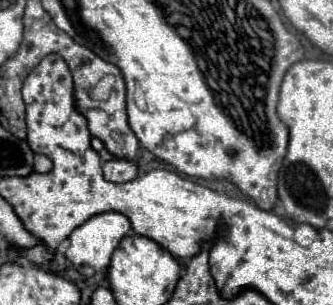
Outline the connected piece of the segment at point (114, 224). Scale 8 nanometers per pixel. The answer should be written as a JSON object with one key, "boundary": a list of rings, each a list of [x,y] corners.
{"boundary":[[[109,211],[109,213],[99,213],[93,215],[91,219],[87,219],[83,225],[79,225],[71,235],[69,241],[71,245],[65,251],[65,257],[73,263],[73,267],[85,275],[85,277],[93,277],[97,273],[101,273],[103,269],[109,267],[111,263],[111,253],[115,251],[115,247],[119,245],[119,241],[131,233],[131,223],[125,215]]]}

